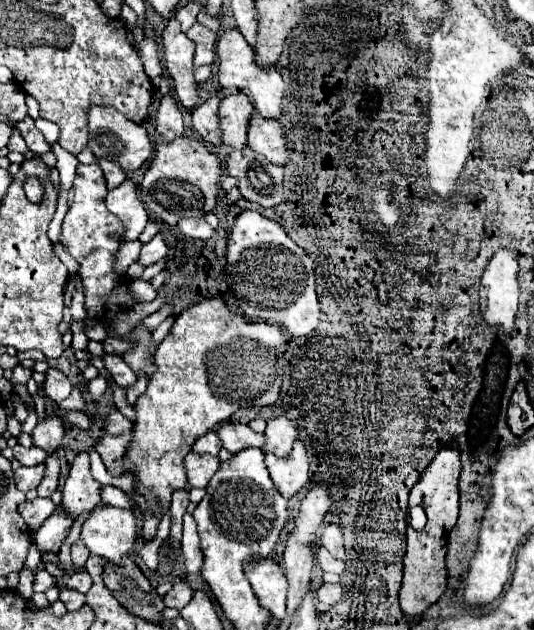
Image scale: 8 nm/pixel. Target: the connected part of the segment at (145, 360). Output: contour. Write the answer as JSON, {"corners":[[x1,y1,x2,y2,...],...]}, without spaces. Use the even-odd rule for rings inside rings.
{"corners":[[137,323,129,335,123,335,119,339,125,339,125,341,131,341,133,347,127,349,125,353,121,353,121,359,133,369,133,373,137,377,145,375,145,377,151,377,155,373,155,363,153,363,153,355,157,351,157,345,153,343,153,337,151,337,151,331,147,327,143,327,141,323]]}

